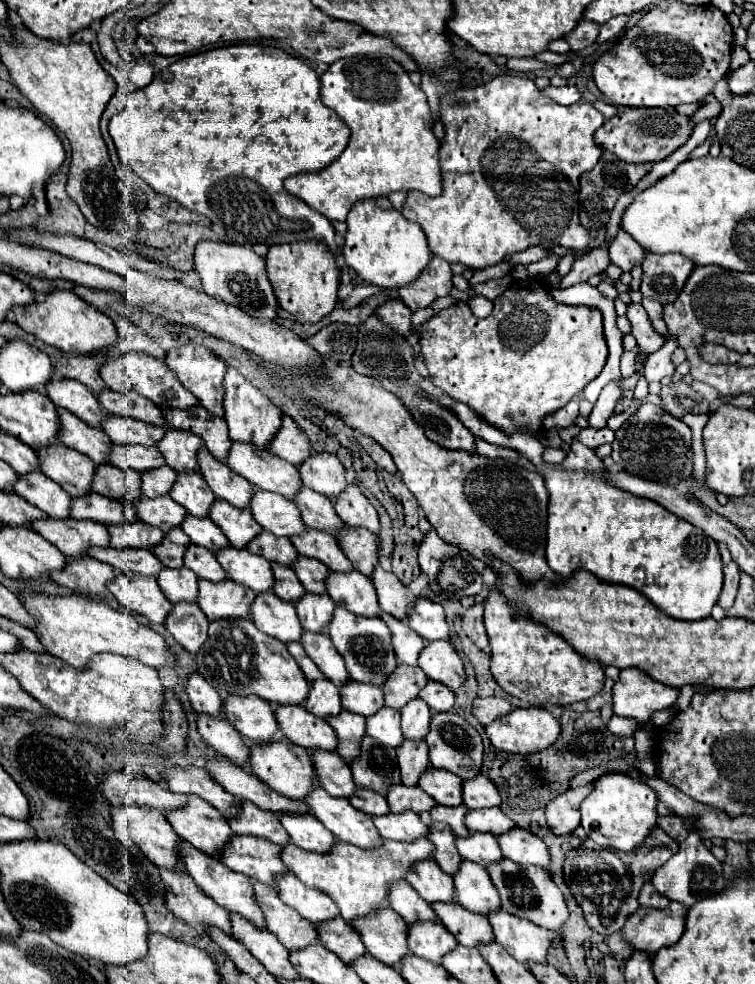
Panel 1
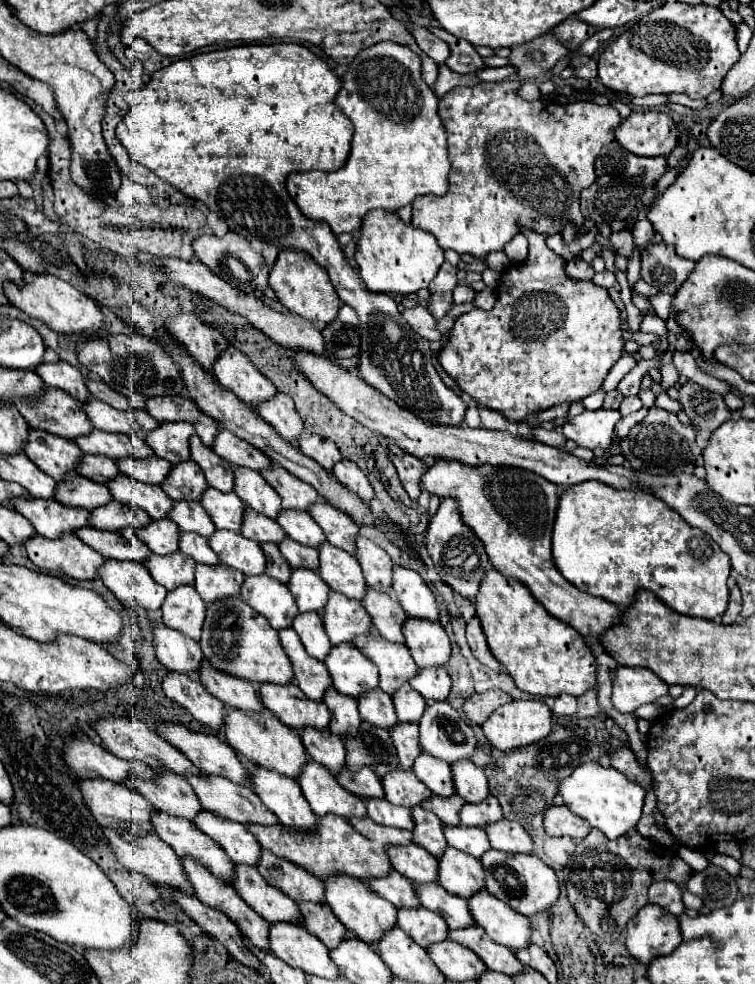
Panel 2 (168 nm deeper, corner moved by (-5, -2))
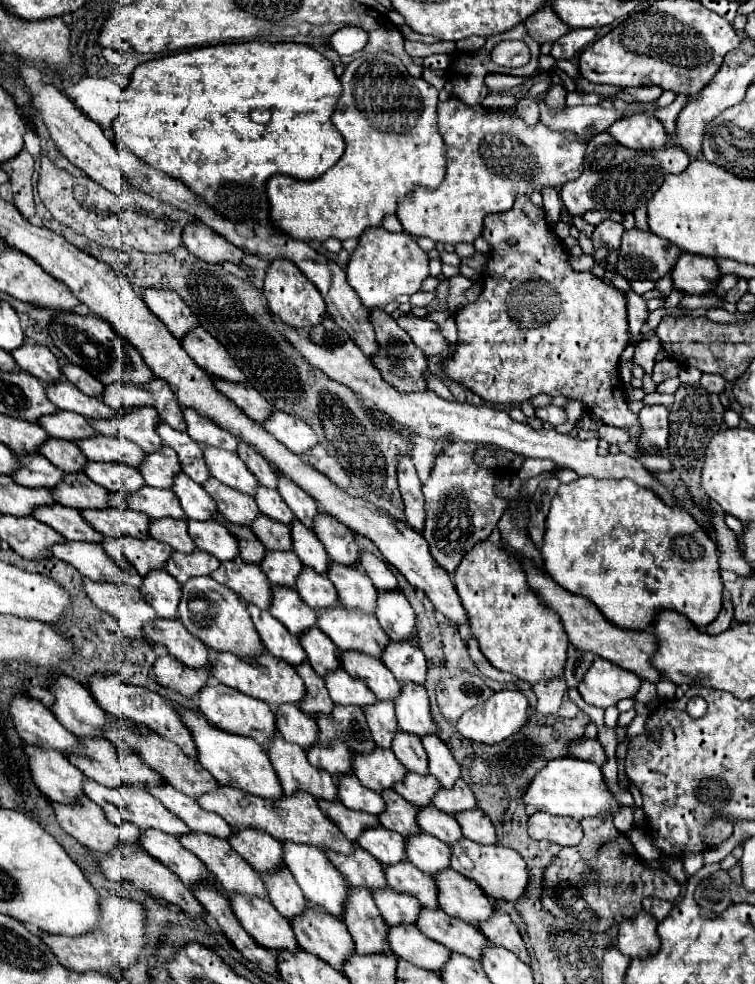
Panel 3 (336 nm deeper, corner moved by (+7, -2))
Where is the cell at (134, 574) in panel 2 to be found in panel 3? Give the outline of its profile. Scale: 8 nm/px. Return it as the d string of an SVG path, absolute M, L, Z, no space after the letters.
M65 542L65 544L53 544L49 548L55 558L71 564L81 572L81 576L87 576L91 580L111 580L115 584L125 582L121 576L121 568L105 554L101 544L89 544L89 542Z

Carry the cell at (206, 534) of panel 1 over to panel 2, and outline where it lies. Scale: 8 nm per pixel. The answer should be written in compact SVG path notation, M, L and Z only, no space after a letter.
M175 502L169 518L183 532L197 532L205 538L215 532L215 524L209 520L207 512L201 508L199 502Z

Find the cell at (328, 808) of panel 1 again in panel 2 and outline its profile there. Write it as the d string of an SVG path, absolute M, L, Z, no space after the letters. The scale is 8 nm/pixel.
M307 762L301 772L299 786L317 816L335 814L345 820L367 818L365 802L361 798L345 792L339 786L339 782L321 764Z

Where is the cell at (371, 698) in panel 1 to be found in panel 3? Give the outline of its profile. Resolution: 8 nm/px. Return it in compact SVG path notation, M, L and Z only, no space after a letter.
M317 626L309 628L309 632L305 632L305 636L299 636L299 640L307 652L309 664L321 678L339 666L339 648Z

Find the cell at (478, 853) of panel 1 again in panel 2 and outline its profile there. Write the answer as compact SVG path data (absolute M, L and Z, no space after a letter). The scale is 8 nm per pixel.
M445 826L445 838L447 844L467 852L475 858L481 858L487 850L491 850L489 838L485 836L483 828L465 828L465 826Z

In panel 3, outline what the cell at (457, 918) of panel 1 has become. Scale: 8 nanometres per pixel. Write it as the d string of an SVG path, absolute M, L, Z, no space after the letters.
M409 860L383 868L383 872L391 888L413 894L427 908L437 908L437 890L435 890L433 878L421 872L419 868L415 868Z

